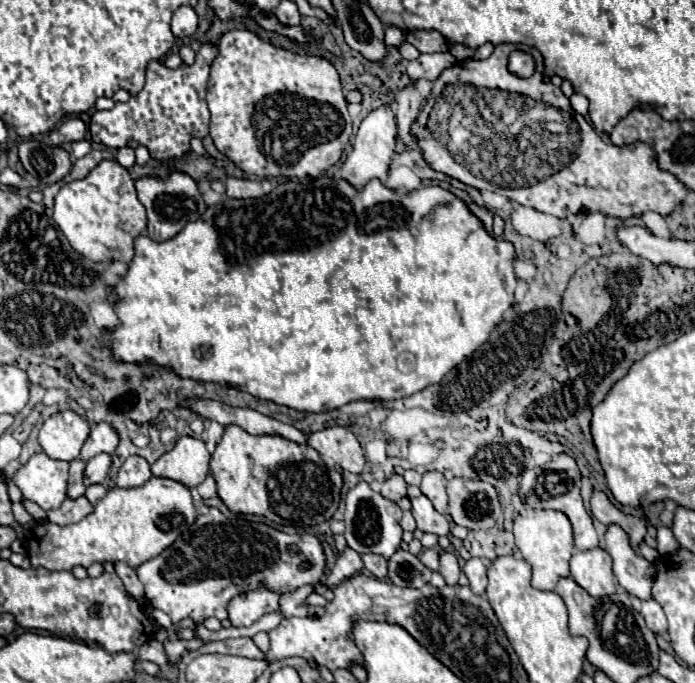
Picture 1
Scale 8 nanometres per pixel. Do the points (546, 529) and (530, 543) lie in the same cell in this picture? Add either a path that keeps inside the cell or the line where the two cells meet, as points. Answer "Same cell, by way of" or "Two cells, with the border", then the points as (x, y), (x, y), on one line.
Same cell, by way of (537, 537)

